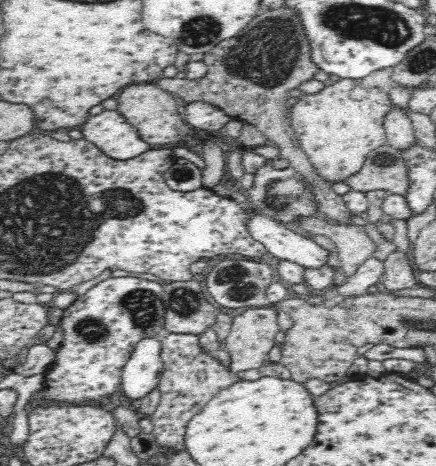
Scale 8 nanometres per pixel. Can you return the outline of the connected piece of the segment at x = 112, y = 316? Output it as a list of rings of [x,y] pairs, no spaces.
[[[110,277],[95,285],[84,294],[78,295],[73,305],[64,310],[59,322],[63,332],[63,343],[55,351],[55,360],[45,371],[45,401],[61,404],[101,401],[113,395],[121,383],[121,371],[133,353],[138,341],[147,336],[161,338],[169,333],[164,328],[166,307],[163,297],[164,283],[145,281],[139,277]]]

